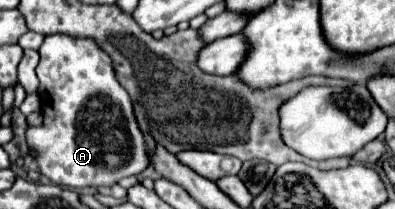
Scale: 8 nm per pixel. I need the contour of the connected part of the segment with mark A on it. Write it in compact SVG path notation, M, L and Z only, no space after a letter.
M50 34L40 46L40 62L36 66L36 76L40 80L38 96L42 106L44 122L40 126L30 126L26 130L28 148L34 152L40 174L52 182L68 188L86 186L112 186L120 178L134 176L148 166L146 144L138 128L132 102L128 92L116 80L114 64L110 56L96 44L94 38L74 38L68 34Z

